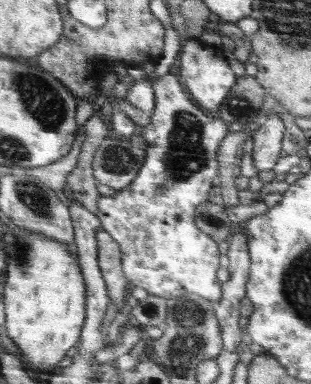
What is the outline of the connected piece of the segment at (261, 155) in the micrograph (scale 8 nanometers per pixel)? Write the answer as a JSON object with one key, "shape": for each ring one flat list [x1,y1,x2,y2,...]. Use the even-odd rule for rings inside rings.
{"shape":[[271,114,261,121,261,127,253,134,251,158,258,172,272,170,282,154,281,141,286,127,279,115]]}

